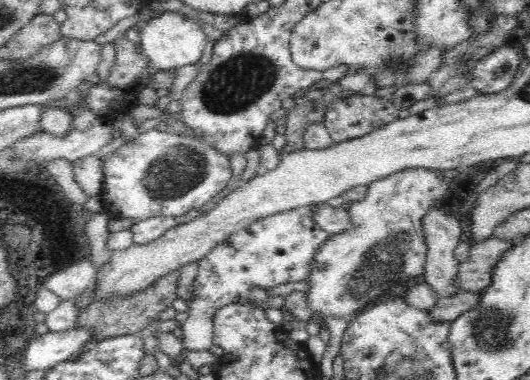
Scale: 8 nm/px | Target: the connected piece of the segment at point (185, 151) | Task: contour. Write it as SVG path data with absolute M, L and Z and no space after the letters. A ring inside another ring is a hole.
M156 128L141 133L133 144L124 144L117 148L114 154L102 162L102 171L104 179L100 190L101 212L115 219L130 218L135 223L155 216L180 217L190 210L200 209L217 194L223 194L232 177L229 157L208 143Z

